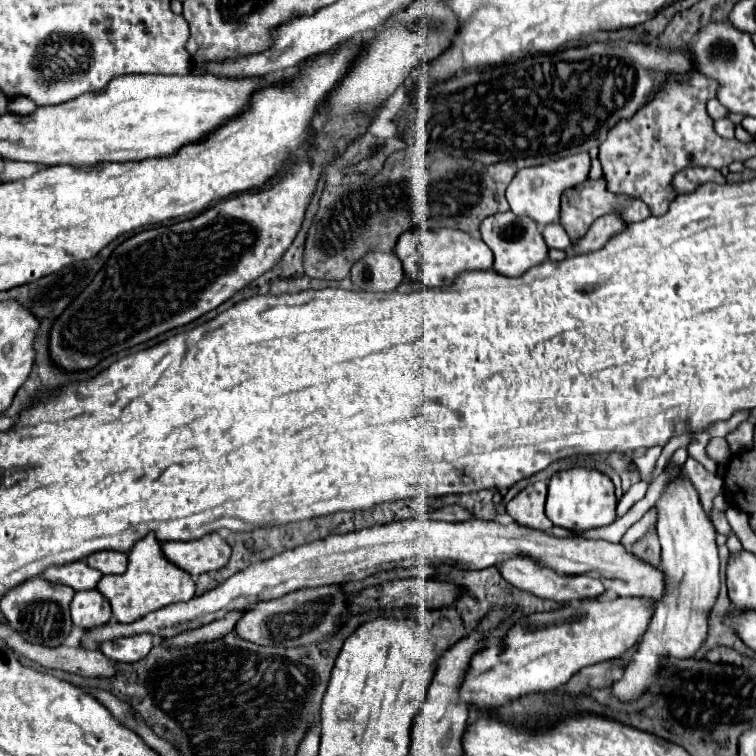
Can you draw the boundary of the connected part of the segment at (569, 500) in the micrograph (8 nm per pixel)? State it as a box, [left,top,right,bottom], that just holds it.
[546,468,616,534]

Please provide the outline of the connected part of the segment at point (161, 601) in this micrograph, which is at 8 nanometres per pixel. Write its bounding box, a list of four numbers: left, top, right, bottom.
[96,536,196,624]

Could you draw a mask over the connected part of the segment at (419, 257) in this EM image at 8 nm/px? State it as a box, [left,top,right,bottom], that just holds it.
[396,228,492,288]

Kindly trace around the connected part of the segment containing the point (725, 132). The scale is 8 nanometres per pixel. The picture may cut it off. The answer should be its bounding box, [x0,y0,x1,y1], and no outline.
[714,118,734,138]

